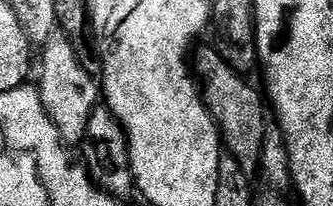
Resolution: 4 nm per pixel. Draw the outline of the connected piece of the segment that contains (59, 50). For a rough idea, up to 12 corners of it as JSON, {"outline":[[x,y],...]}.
{"outline":[[51,38],[42,104],[67,140],[82,139],[100,83],[79,48]]}

